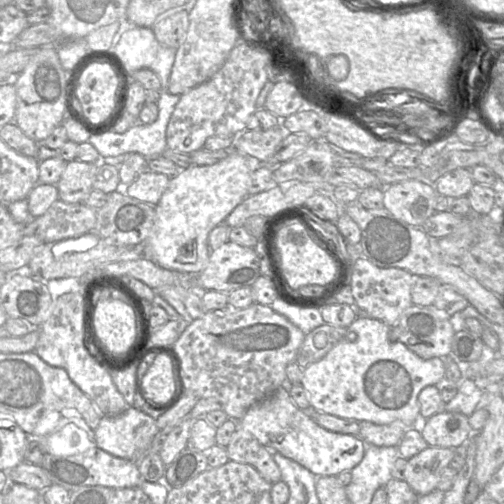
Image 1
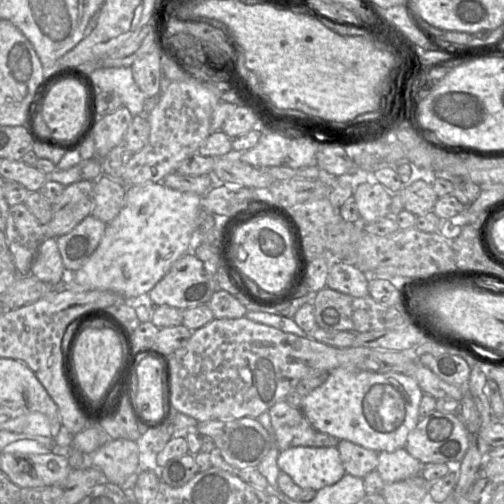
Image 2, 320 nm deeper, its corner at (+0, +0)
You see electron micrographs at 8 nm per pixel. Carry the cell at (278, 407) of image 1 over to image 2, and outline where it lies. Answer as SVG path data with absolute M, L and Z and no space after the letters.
M293 447L280 452L279 469L302 489L318 491L346 474L337 447Z

